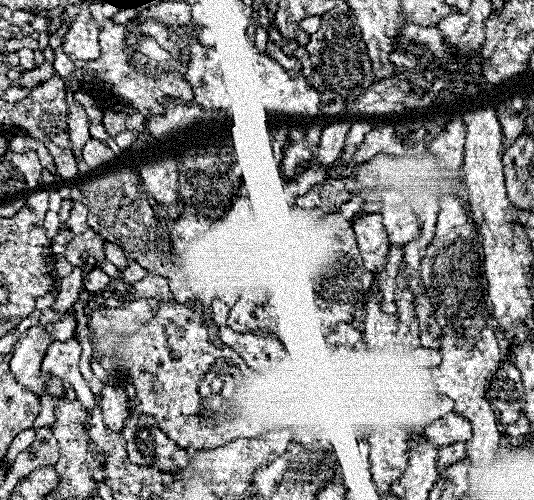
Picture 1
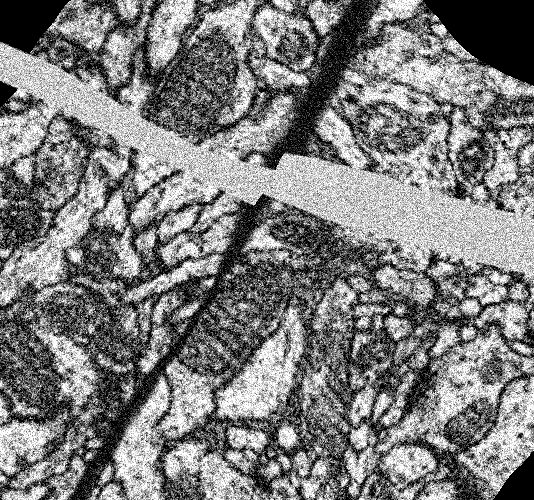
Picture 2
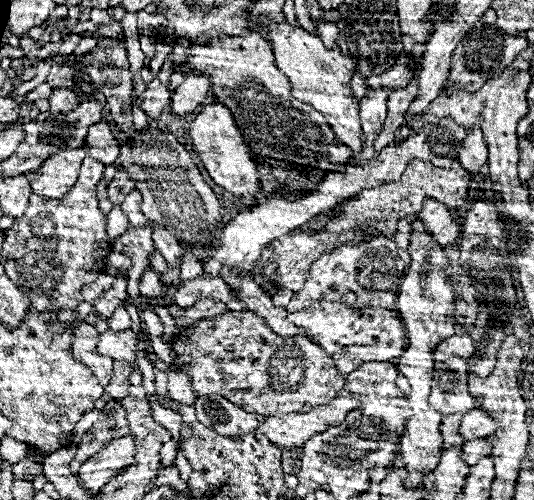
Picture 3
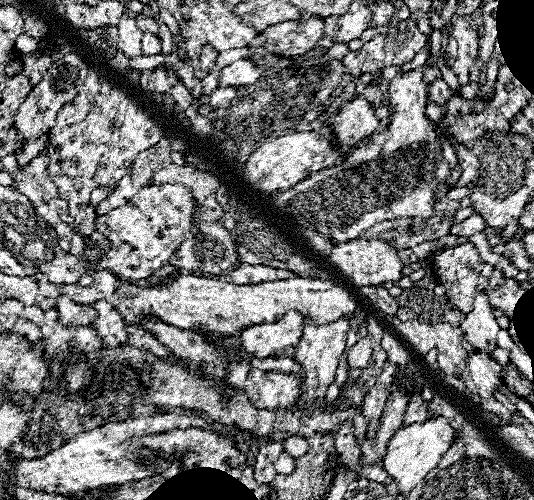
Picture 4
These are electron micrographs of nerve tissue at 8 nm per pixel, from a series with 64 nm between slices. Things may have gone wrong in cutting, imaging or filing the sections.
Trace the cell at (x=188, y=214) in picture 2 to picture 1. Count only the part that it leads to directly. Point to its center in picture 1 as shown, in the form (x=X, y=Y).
(x=399, y=219)

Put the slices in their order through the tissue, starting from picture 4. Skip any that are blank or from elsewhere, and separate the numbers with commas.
4, 3, 1, 2

